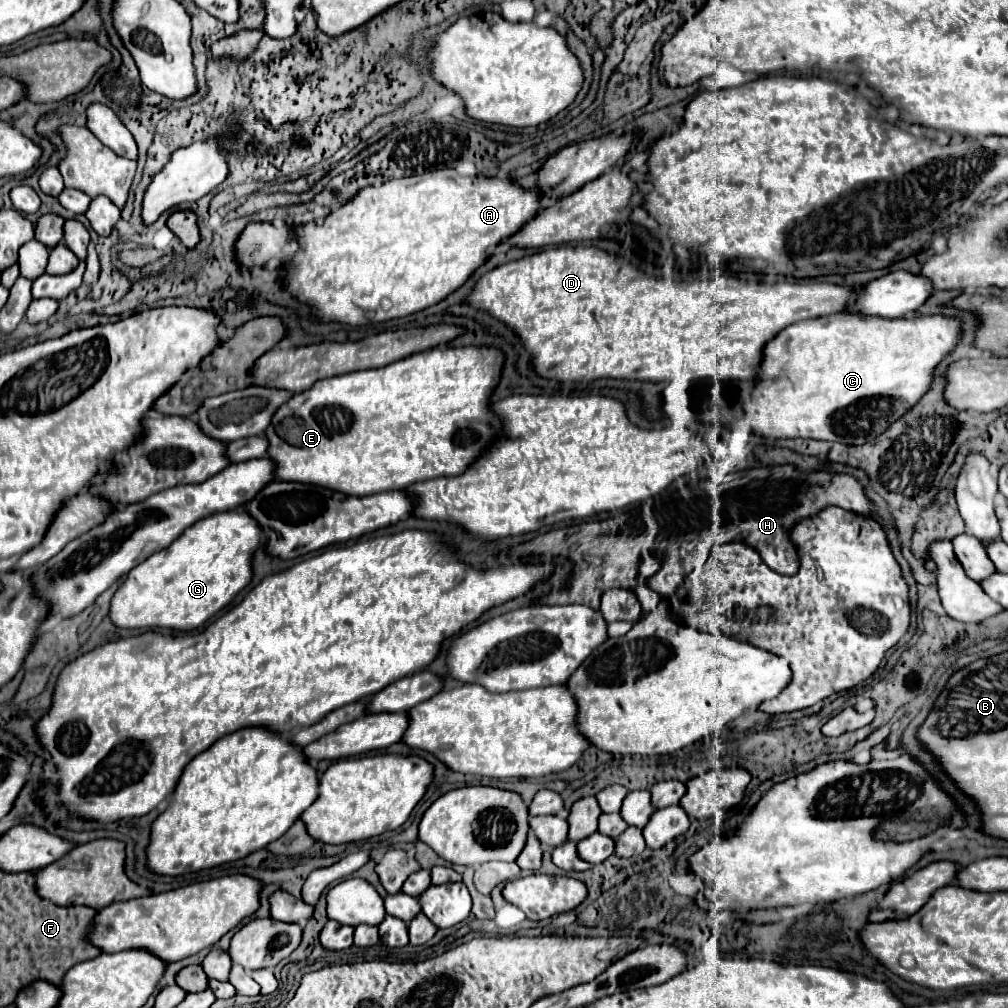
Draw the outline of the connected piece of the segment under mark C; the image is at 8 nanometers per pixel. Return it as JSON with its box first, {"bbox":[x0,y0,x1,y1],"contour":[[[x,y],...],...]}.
{"bbox":[743,311,963,445],"contour":[[[839,311],[833,315],[825,317],[815,317],[807,321],[799,321],[787,329],[783,329],[775,341],[767,345],[767,351],[763,351],[763,375],[759,383],[755,385],[751,393],[751,403],[745,405],[745,417],[743,421],[759,435],[763,437],[775,437],[775,439],[785,439],[785,437],[809,437],[809,439],[823,439],[823,441],[837,441],[845,445],[863,445],[867,441],[873,441],[881,433],[885,433],[895,421],[899,421],[907,411],[911,411],[923,395],[931,389],[933,383],[933,373],[935,367],[959,345],[963,337],[963,323],[959,317],[949,317],[949,315],[915,315],[915,317],[899,317],[899,319],[887,319],[887,317],[877,317],[877,315],[859,315],[855,311]]]}

